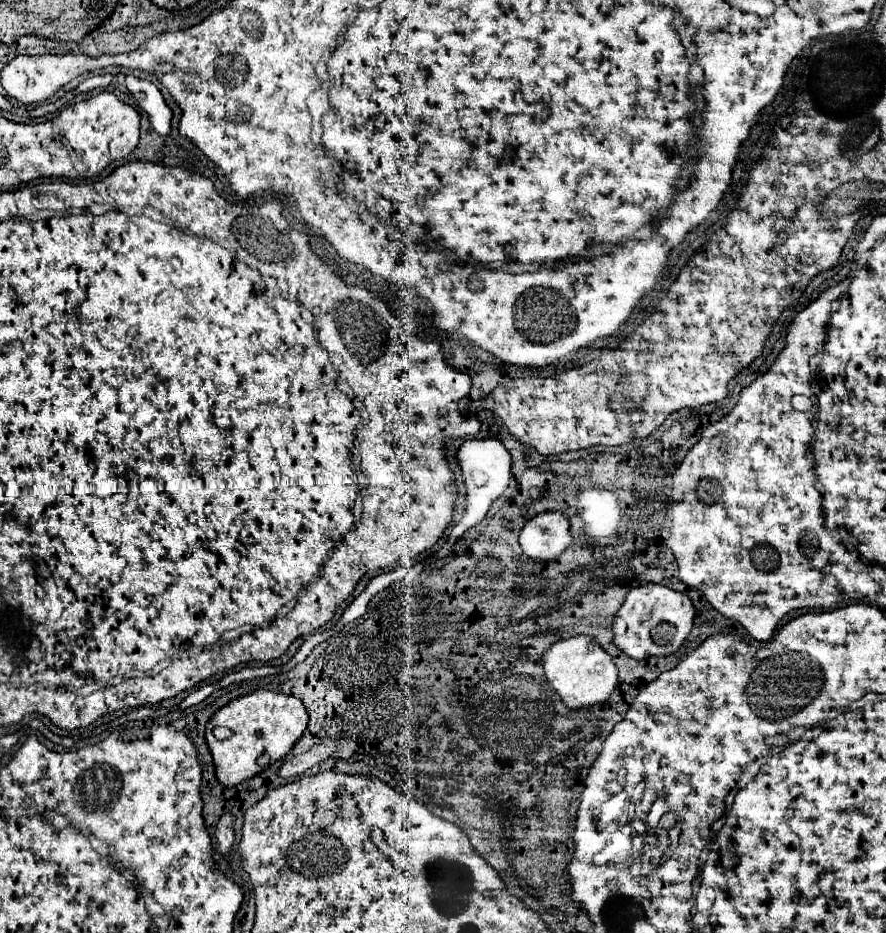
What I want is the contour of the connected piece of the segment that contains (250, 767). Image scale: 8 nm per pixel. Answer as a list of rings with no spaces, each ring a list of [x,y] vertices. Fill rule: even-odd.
[[[258,689],[250,695],[244,695],[240,699],[230,701],[226,707],[222,707],[208,723],[206,727],[206,741],[210,747],[210,753],[214,757],[216,777],[224,787],[234,787],[262,771],[262,767],[256,763],[256,759],[262,753],[268,753],[272,761],[282,759],[294,743],[302,737],[304,729],[308,725],[308,713],[304,703],[298,697],[282,695],[266,689]],[[216,725],[226,725],[232,735],[224,741],[218,741],[212,735],[212,729]]]

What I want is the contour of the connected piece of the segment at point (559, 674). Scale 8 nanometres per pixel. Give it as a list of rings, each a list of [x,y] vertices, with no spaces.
[[[576,635],[550,645],[542,655],[542,665],[550,685],[570,709],[604,703],[618,683],[618,669],[612,657],[590,635]]]

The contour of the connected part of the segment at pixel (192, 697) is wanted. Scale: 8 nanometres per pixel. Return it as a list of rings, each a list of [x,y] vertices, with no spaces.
[[[216,683],[214,684],[203,684],[198,690],[191,693],[189,696],[184,698],[181,703],[178,705],[178,708],[181,710],[192,707],[192,705],[197,705],[201,703],[216,689]]]

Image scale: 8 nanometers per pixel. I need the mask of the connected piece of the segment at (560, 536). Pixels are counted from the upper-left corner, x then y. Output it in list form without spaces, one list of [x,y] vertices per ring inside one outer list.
[[[560,511],[536,513],[520,531],[520,547],[532,559],[556,559],[568,547],[568,517]]]

